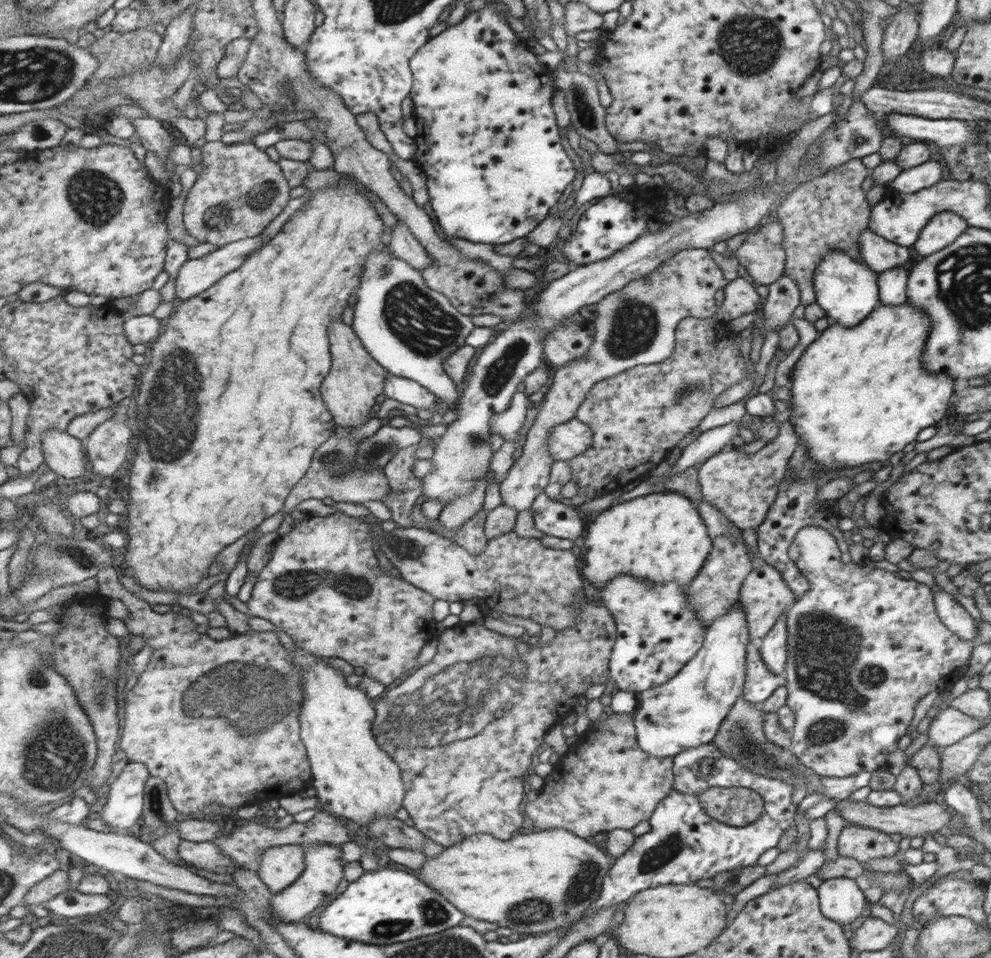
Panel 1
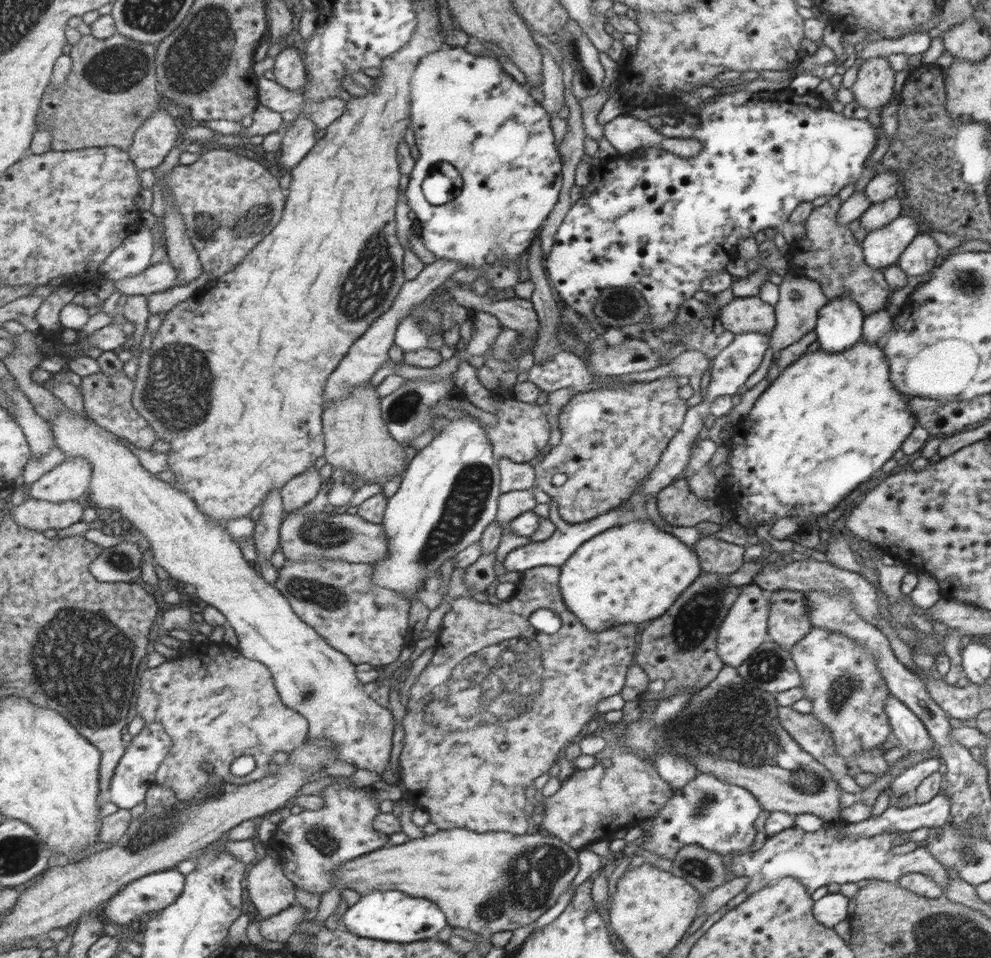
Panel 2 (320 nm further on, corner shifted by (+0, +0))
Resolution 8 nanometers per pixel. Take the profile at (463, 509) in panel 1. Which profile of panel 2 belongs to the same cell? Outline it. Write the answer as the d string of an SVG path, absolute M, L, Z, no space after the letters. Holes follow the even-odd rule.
M555 566L522 571L512 597L499 604L478 602L470 596L457 597L441 620L434 653L411 685L412 703L408 704L408 717L403 722L406 734L399 758L408 799L429 814L430 822L438 830L464 828L476 833L525 834L530 816L523 812L523 788L555 764L559 750L595 714L595 704L607 696L620 694L623 688L623 678L635 652L633 636L637 626L623 624L609 626L601 633L589 632L567 610L558 587L560 577L561 568ZM539 608L551 610L561 618L561 628L555 634L541 634L529 624L529 615ZM499 756L501 760L507 758L505 762L509 766L513 758L525 768L521 770L513 764L517 772L509 772L509 778L515 780L515 792L511 796L491 792L499 766L497 762L485 766L485 760L497 760Z

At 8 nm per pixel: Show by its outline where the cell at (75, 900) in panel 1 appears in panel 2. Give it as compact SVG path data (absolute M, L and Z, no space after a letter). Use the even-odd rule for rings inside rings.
M176 868L144 876L128 884L117 896L109 900L104 906L105 915L119 926L125 927L135 918L143 919L147 912L166 909L181 896L185 885L186 875L181 874Z

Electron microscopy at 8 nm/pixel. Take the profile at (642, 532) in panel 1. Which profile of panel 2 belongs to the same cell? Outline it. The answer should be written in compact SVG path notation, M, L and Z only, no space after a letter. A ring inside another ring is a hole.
M638 520L608 528L589 538L575 549L560 568L558 587L567 610L575 614L579 623L593 633L601 633L609 629L609 626L623 624L643 627L658 619L677 602L678 596L697 578L697 572L701 571L695 554L685 544L681 544L671 534L657 530L652 522L646 524Z

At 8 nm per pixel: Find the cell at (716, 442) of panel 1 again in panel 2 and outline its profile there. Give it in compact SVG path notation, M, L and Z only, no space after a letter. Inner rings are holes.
M549 501L548 505L548 524L550 530L547 538L543 541L533 541L530 544L525 544L525 546L519 546L519 548L511 550L511 552L505 556L503 561L503 568L505 568L506 571L519 572L539 566L563 566L563 563L569 559L569 556L571 556L571 554L575 552L575 549L581 546L583 542L589 540L589 538L595 537L595 535L600 534L600 532L603 532L608 528L621 525L624 522L624 519L631 519L629 514L633 512L631 509L623 511L621 506L619 506L599 517L595 517L595 519L585 521L585 523L566 524L561 517L559 517L557 508L555 508L555 502Z

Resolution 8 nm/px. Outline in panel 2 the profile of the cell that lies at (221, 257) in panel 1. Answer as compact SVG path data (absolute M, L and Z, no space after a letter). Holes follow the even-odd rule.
M163 259L155 265L151 265L144 273L123 280L114 281L114 287L119 294L142 295L148 297L155 292L163 292L173 288L179 278L179 270L168 260Z

